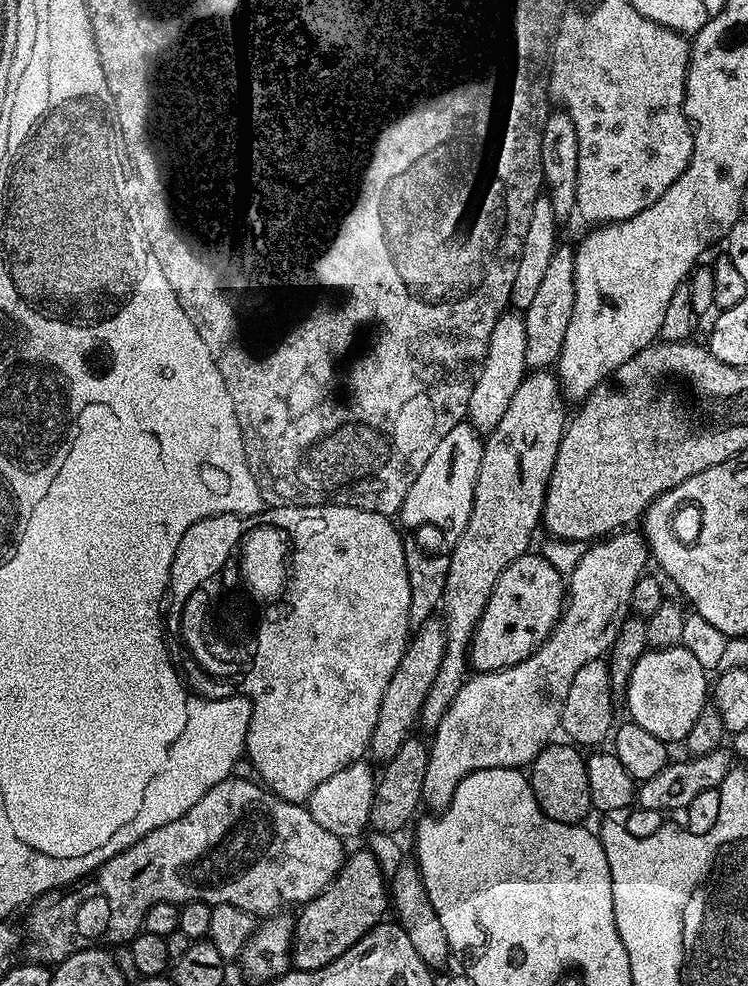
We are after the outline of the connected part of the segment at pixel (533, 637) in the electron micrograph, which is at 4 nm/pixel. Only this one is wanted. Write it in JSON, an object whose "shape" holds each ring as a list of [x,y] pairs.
{"shape":[[[539,554],[519,556],[494,582],[494,590],[468,647],[469,665],[476,672],[497,672],[530,658],[555,630],[565,603],[566,580],[561,572]]]}

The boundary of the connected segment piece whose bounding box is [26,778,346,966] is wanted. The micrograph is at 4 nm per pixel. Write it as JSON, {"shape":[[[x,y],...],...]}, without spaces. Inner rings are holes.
{"shape":[[[236,779],[218,782],[218,786],[206,790],[182,818],[174,818],[174,822],[150,830],[150,834],[134,842],[134,846],[122,850],[67,890],[47,892],[33,900],[27,909],[27,959],[55,966],[82,950],[99,945],[103,936],[105,945],[127,945],[143,929],[146,910],[158,902],[177,906],[192,900],[210,905],[229,904],[246,910],[254,918],[275,916],[281,910],[288,910],[291,904],[309,904],[340,873],[346,859],[345,841],[330,834],[330,830],[322,830],[303,803],[282,799],[255,779]]]}

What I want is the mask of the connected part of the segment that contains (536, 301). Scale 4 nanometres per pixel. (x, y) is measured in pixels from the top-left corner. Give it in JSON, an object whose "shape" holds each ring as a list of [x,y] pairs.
{"shape":[[[557,246],[554,258],[550,258],[550,266],[546,270],[542,282],[538,285],[535,297],[522,315],[526,326],[526,369],[546,370],[555,365],[560,358],[562,342],[567,338],[566,328],[570,326],[570,318],[574,310],[574,258],[575,251],[571,247]]]}

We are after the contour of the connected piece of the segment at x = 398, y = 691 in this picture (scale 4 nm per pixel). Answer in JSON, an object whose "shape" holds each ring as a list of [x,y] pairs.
{"shape":[[[431,618],[411,633],[402,654],[402,662],[398,662],[390,683],[386,685],[386,691],[382,694],[382,706],[378,706],[378,722],[374,722],[374,734],[368,743],[368,752],[373,756],[373,761],[386,762],[394,758],[402,742],[413,735],[420,719],[422,702],[426,702],[426,694],[430,694],[430,686],[434,684],[438,666],[442,666],[442,654],[445,650],[444,625],[439,619]]]}

